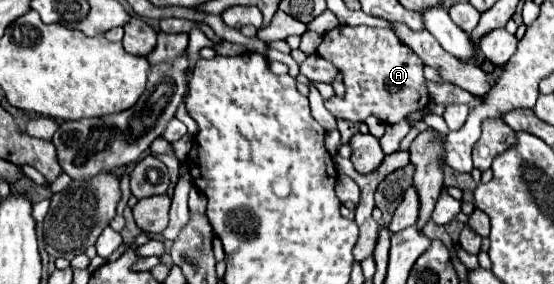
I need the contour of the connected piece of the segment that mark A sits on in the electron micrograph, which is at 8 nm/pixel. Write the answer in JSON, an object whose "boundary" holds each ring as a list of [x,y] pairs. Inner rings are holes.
{"boundary":[[[336,26],[326,32],[322,44],[316,50],[322,58],[332,62],[346,84],[344,96],[332,96],[324,100],[326,110],[334,118],[358,124],[368,116],[376,116],[384,124],[396,124],[408,114],[418,112],[430,104],[426,90],[426,78],[422,74],[424,62],[404,46],[392,30],[370,26]]]}

